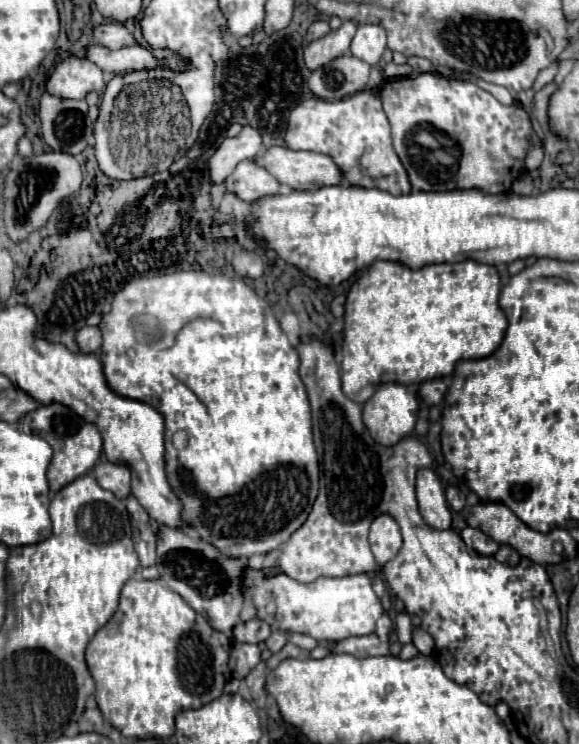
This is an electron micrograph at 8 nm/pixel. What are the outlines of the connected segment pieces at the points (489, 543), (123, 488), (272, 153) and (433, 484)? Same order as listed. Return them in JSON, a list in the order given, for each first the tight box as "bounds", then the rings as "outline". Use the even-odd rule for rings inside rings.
[{"bounds":[461,526,499,556],"outline":[[[467,526],[467,528],[461,532],[461,538],[463,538],[463,542],[465,542],[469,548],[473,548],[475,552],[479,552],[479,554],[483,554],[483,556],[493,556],[493,554],[499,550],[499,544],[497,544],[497,542],[493,542],[487,534],[483,534],[481,530],[471,528],[471,526]]]},{"bounds":[93,460,131,498],"outline":[[[107,460],[95,464],[93,476],[99,482],[101,488],[113,492],[117,498],[129,496],[129,484],[131,484],[131,472],[123,464],[111,464]]]},{"bounds":[255,146,343,190],"outline":[[[271,146],[255,158],[255,164],[267,168],[281,184],[293,190],[315,190],[343,182],[333,160],[317,152],[295,152],[287,146]]]},{"bounds":[417,468,451,530],"outline":[[[423,468],[417,472],[417,502],[423,520],[435,530],[449,530],[451,528],[451,508],[445,500],[445,488],[439,476]]]}]

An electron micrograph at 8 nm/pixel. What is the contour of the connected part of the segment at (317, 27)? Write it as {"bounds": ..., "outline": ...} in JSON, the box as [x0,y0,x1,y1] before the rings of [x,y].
{"bounds":[307,20,331,40],"outline":[[[319,20],[319,22],[313,22],[313,24],[309,26],[307,40],[317,40],[317,38],[325,36],[329,30],[331,30],[331,28],[329,28],[329,24],[327,24],[327,22],[323,22],[323,20]]]}

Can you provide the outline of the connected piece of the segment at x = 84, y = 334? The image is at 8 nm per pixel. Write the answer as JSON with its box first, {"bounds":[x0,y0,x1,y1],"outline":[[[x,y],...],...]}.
{"bounds":[75,326,101,354],"outline":[[[83,326],[77,334],[75,334],[75,342],[79,346],[81,352],[85,354],[95,354],[99,352],[99,346],[101,346],[101,332],[99,328],[91,328],[91,326]]]}

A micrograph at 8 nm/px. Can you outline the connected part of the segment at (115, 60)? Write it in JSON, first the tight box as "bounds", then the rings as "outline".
{"bounds":[85,44,157,74],"outline":[[[91,44],[85,48],[85,56],[93,64],[97,64],[103,72],[115,72],[115,74],[155,68],[155,64],[157,64],[157,60],[151,56],[151,52],[141,48],[139,44],[119,48],[119,50],[107,50],[99,44]]]}

